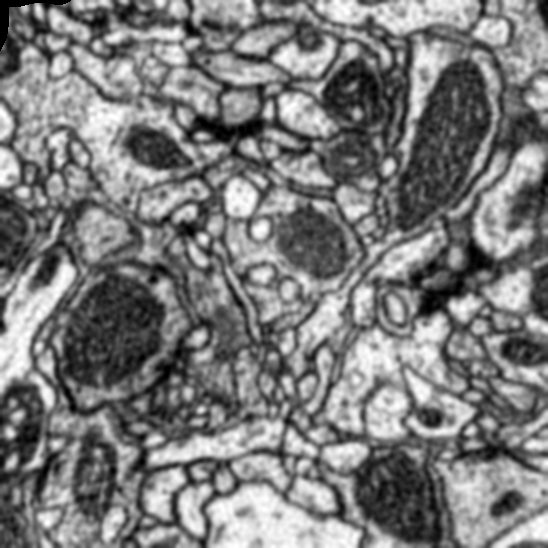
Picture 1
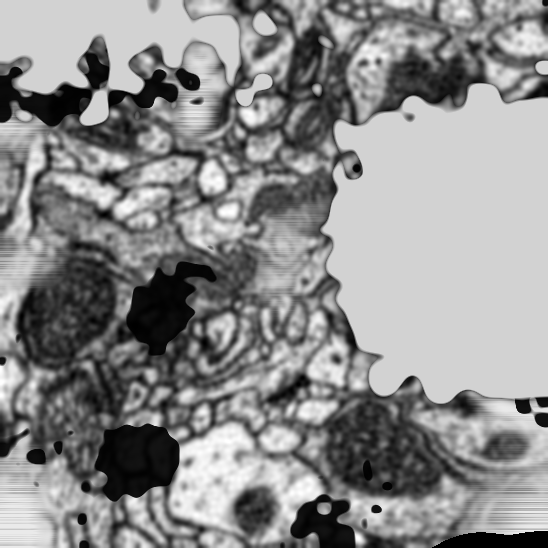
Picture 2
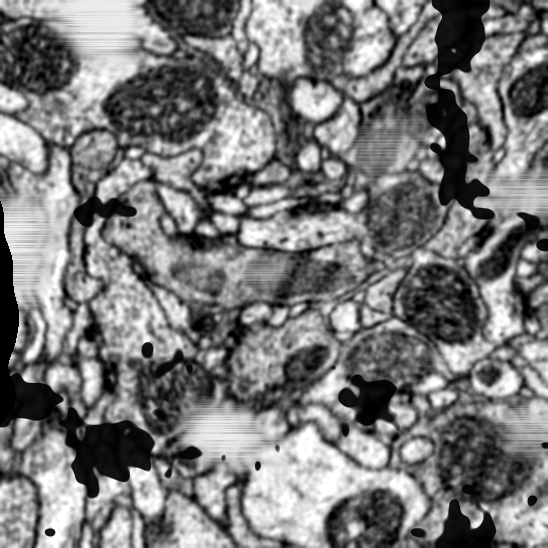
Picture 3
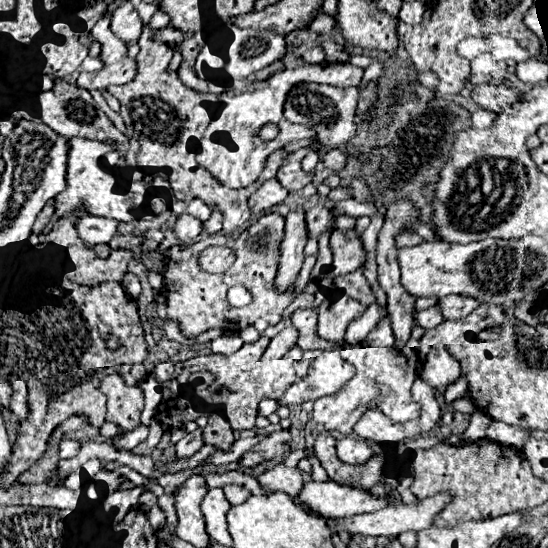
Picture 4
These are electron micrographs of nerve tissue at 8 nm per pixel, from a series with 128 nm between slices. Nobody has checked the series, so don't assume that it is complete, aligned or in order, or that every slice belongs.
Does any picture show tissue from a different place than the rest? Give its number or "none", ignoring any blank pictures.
none

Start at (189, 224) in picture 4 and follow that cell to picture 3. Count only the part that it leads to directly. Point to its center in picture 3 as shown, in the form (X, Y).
(310, 158)

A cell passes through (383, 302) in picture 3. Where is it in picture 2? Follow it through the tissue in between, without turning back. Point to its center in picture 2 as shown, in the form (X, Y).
(295, 328)

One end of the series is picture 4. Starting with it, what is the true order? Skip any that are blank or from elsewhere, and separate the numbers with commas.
4, 1, 2, 3

